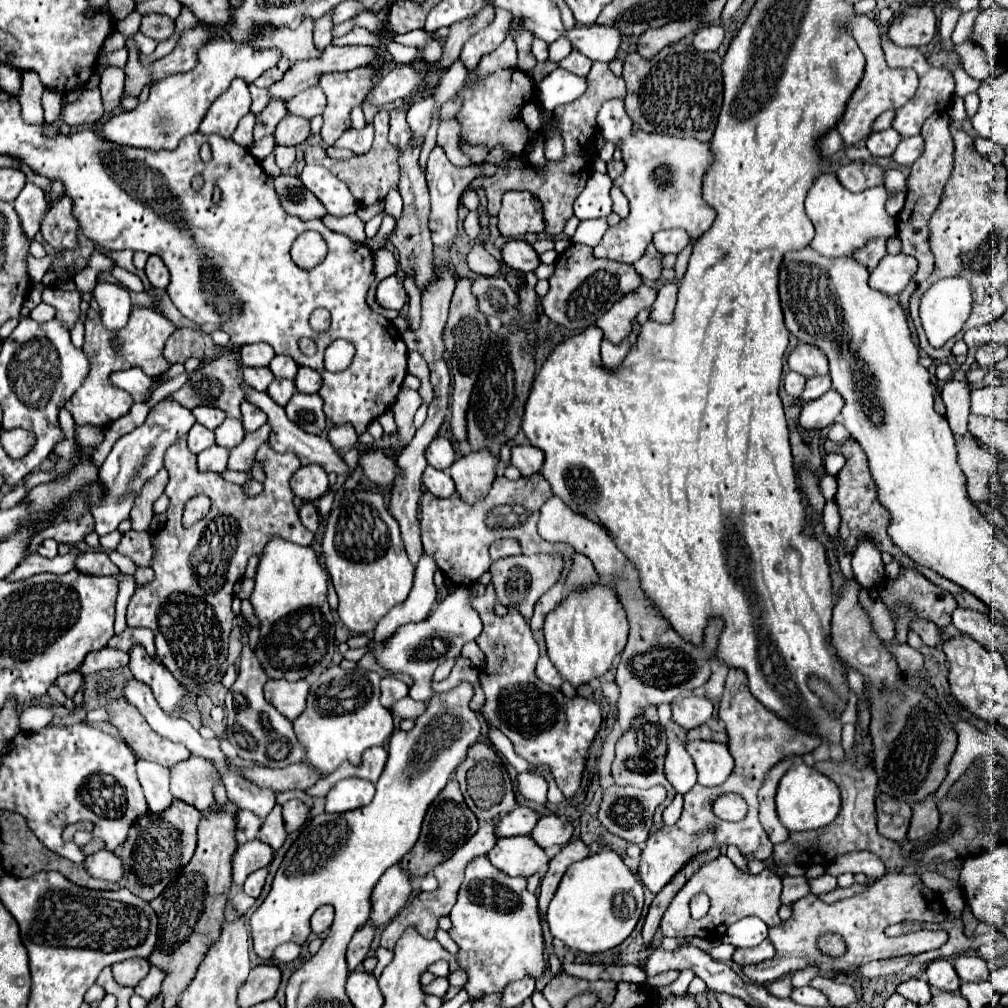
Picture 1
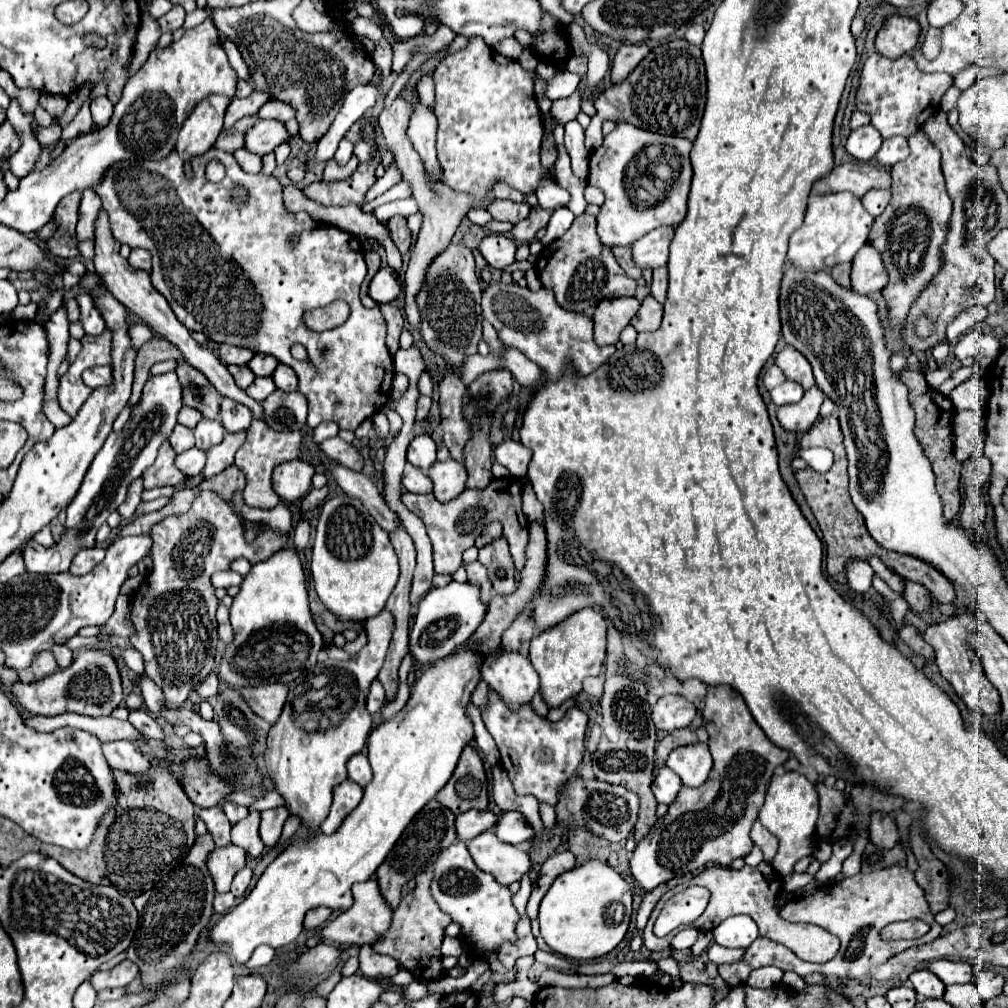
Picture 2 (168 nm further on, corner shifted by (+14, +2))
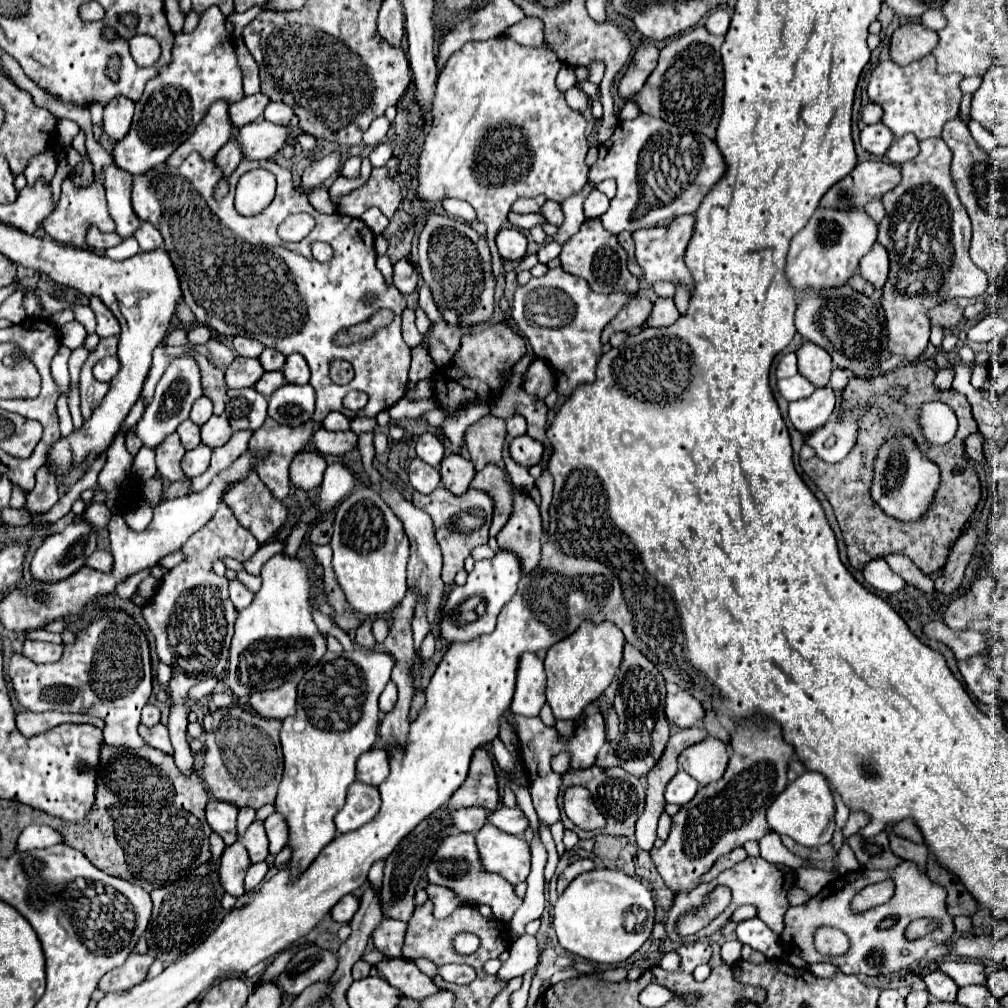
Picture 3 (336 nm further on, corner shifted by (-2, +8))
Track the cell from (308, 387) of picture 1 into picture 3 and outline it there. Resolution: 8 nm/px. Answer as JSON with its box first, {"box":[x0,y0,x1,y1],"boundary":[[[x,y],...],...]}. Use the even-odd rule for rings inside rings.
{"box":[282,354,310,384],"boundary":[[[290,354],[286,358],[282,374],[284,374],[286,382],[292,382],[292,384],[308,384],[308,380],[310,380],[310,368],[300,354]]]}

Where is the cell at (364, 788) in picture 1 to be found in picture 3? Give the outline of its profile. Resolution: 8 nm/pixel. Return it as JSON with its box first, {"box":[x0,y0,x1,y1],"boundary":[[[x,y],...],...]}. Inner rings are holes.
{"box":[334,780,380,834],"boundary":[[[358,780],[348,788],[344,808],[334,816],[338,832],[346,834],[370,822],[380,810],[380,792],[374,786],[360,784]]]}

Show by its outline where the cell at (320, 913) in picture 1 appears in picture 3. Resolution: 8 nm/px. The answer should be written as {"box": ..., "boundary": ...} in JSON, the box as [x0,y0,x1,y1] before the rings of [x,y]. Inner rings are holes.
{"box":[332,894,360,922],"boundary":[[[348,894],[332,908],[332,918],[336,922],[350,922],[352,916],[356,914],[358,906],[360,906],[360,900],[354,894]]]}

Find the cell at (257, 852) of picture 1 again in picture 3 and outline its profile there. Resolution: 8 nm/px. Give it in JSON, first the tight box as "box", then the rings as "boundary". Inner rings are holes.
{"box":[218,842,250,898],"boundary":[[[234,842],[224,850],[218,868],[218,876],[224,892],[228,892],[234,898],[240,898],[244,894],[244,874],[248,866],[250,866],[250,858],[242,842]]]}

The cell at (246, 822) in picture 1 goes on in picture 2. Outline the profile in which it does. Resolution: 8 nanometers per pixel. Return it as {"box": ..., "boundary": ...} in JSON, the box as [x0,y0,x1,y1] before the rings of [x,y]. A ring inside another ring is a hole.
{"box":[198,806,232,846],"boundary":[[[212,806],[212,808],[200,810],[198,816],[206,822],[206,828],[208,828],[208,832],[212,834],[216,846],[228,846],[228,844],[230,844],[232,824],[228,822],[228,818],[226,818],[226,814],[220,810],[220,806]]]}

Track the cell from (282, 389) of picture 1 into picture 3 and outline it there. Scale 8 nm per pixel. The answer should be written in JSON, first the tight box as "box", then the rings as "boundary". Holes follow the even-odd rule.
{"box":[256,372,284,396],"boundary":[[[264,372],[264,376],[256,382],[256,390],[262,394],[262,396],[270,396],[272,392],[276,392],[280,386],[284,384],[284,376],[282,372]]]}

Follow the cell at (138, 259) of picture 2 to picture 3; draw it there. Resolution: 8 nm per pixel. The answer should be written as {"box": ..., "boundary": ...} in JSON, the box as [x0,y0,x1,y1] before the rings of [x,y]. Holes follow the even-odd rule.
{"box":[134,222,164,252],"boundary":[[[142,222],[142,224],[140,224],[140,228],[136,230],[136,236],[134,236],[134,238],[138,240],[142,252],[150,252],[150,250],[154,250],[154,248],[162,248],[162,246],[164,246],[164,240],[162,240],[162,236],[160,236],[160,230],[154,228],[154,226],[148,224],[148,222]]]}

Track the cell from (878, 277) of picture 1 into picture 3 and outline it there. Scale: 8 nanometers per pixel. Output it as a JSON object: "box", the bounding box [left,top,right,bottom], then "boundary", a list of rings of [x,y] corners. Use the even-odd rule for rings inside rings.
{"box":[860,244,888,290],"boundary":[[[874,244],[872,250],[860,262],[860,274],[868,280],[876,290],[882,290],[888,276],[888,252],[882,244]]]}

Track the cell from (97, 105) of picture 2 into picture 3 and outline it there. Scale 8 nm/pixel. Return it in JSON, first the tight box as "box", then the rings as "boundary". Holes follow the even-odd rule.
{"box":[102,96,134,140],"boundary":[[[118,96],[104,108],[104,126],[102,128],[110,138],[122,140],[128,134],[132,116],[134,116],[134,102],[124,96]]]}

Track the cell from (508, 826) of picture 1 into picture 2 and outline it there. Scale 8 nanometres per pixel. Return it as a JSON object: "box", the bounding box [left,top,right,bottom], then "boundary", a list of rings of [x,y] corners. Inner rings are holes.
{"box":[456,810,496,840],"boundary":[[[468,810],[464,814],[456,816],[456,832],[460,840],[472,840],[478,834],[486,832],[486,830],[494,830],[496,828],[496,814],[486,810]]]}

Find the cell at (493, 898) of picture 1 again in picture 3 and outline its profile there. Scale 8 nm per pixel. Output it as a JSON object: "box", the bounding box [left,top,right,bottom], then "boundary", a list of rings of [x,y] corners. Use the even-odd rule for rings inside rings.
{"box":[426,834,522,920],"boundary":[[[454,834],[454,836],[446,836],[440,842],[440,848],[436,850],[436,856],[432,856],[432,864],[428,864],[426,874],[428,874],[428,880],[430,882],[448,886],[460,898],[472,900],[478,906],[480,904],[490,906],[492,908],[492,914],[496,918],[500,918],[500,920],[510,920],[514,916],[514,912],[520,908],[520,904],[522,904],[522,900],[516,896],[512,884],[508,884],[498,874],[484,872],[484,868],[480,864],[478,850],[476,850],[474,834]]]}

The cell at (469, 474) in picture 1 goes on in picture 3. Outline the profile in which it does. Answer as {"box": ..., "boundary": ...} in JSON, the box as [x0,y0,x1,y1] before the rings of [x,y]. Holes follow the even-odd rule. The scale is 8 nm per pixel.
{"box":[440,454,476,496],"boundary":[[[450,454],[440,464],[440,476],[444,488],[448,488],[454,496],[460,496],[468,490],[472,478],[476,476],[474,464],[460,454]]]}

